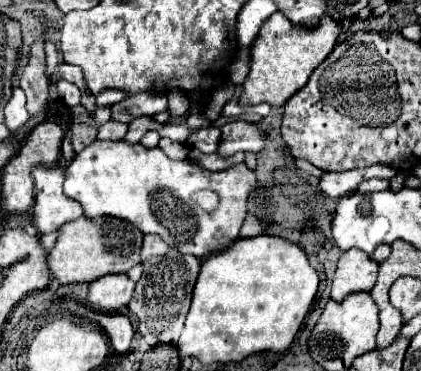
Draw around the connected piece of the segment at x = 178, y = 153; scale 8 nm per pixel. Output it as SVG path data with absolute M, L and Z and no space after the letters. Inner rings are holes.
M160 139L158 147L164 151L166 157L172 157L172 159L186 159L186 155L190 153L190 147L188 145L174 143L172 139Z

